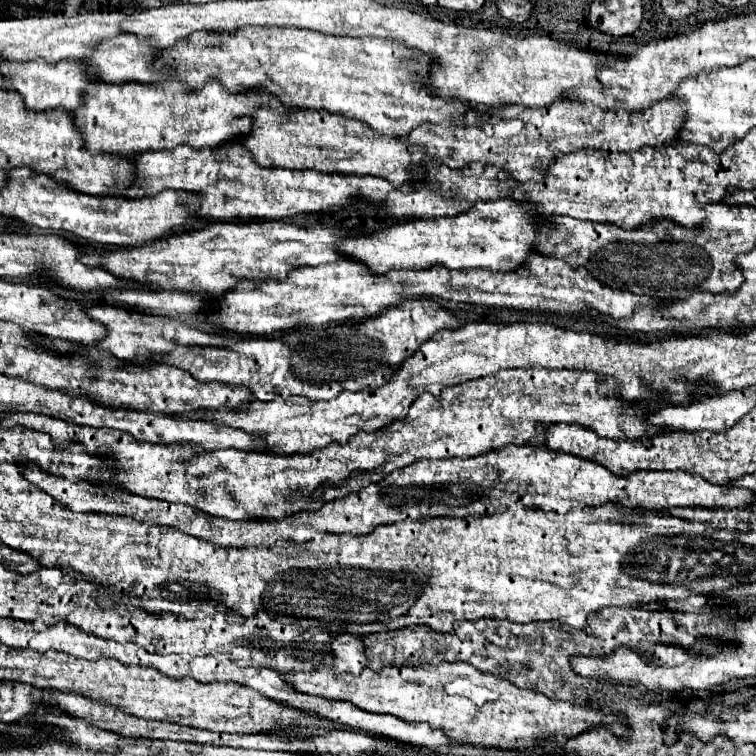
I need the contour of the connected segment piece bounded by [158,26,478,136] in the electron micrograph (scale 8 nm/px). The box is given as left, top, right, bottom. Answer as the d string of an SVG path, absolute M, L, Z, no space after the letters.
M250 26L250 28L240 28L238 32L194 32L194 36L188 36L186 40L178 40L178 44L174 48L168 50L160 50L158 56L162 56L162 60L166 60L166 64L170 64L170 68L174 66L174 80L184 82L186 88L202 88L202 84L206 84L206 80L218 80L222 82L222 86L228 92L250 92L254 88L258 88L258 92L262 92L262 88L266 88L266 92L274 94L280 98L280 102L284 106L292 106L292 108L314 108L314 110L328 110L328 112L338 112L344 114L348 118L358 118L362 122L366 122L370 128L374 128L378 134L384 136L408 136L412 130L430 124L430 126L450 126L450 124L458 124L466 118L466 112L470 110L478 110L476 106L468 106L468 104L450 104L446 100L434 100L434 96L430 96L430 92L418 92L412 86L412 75L416 72L421 81L425 80L429 72L429 65L432 58L427 55L413 54L409 47L403 44L394 44L394 40L378 40L378 38L346 38L346 36L326 36L320 32L310 32L310 30L302 30L302 28L274 28L274 26Z

